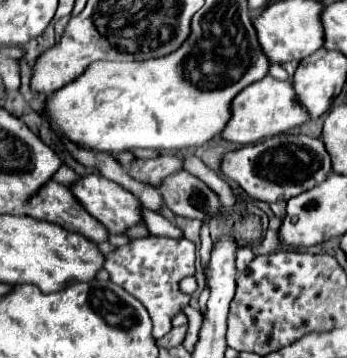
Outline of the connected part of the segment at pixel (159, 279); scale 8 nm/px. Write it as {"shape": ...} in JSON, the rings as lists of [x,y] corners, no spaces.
{"shape":[[[137,238],[105,254],[105,270],[109,272],[111,282],[125,288],[147,308],[153,320],[153,338],[159,340],[171,330],[171,318],[181,312],[181,306],[189,304],[191,296],[179,292],[179,280],[195,274],[195,244],[185,238]]]}

